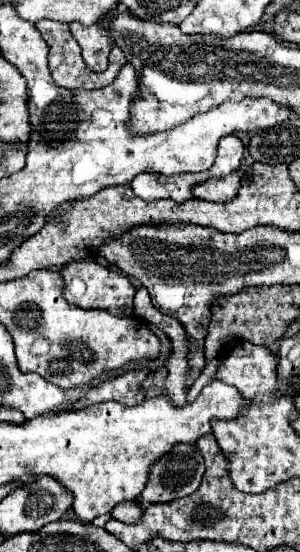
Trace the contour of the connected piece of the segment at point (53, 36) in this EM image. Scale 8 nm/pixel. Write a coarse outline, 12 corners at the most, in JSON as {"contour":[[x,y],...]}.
{"contour":[[38,21],[56,85],[102,89],[126,63],[112,47],[104,73],[86,69],[68,23]]}

